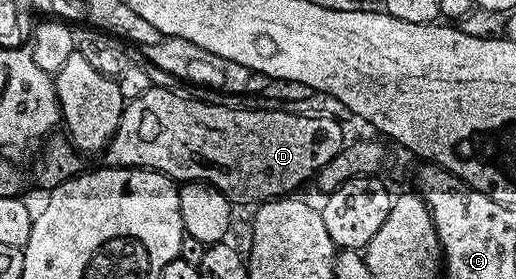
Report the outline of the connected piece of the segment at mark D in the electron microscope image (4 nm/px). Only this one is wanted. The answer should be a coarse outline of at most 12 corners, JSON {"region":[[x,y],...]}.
{"region":[[151,87],[104,149],[234,197],[280,198],[342,121]]}

